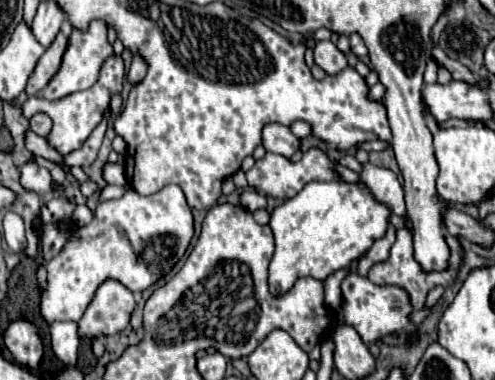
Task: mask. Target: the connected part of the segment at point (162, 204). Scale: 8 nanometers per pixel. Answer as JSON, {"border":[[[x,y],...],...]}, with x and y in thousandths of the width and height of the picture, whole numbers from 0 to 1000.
{"border":[[[335,487],[311,513],[283,513],[271,497],[259,497],[242,524],[210,529],[194,545],[190,576],[178,597],[158,603],[137,639],[125,650],[125,661],[93,692],[97,708],[97,755],[85,771],[81,818],[85,834],[105,845],[162,845],[174,808],[182,803],[194,761],[214,734],[234,734],[251,755],[259,755],[267,771],[287,771],[303,750],[311,750],[319,734],[327,734],[343,708],[368,682],[376,666],[384,634],[392,624],[392,571],[388,550],[372,518],[372,503],[360,487]]]}

